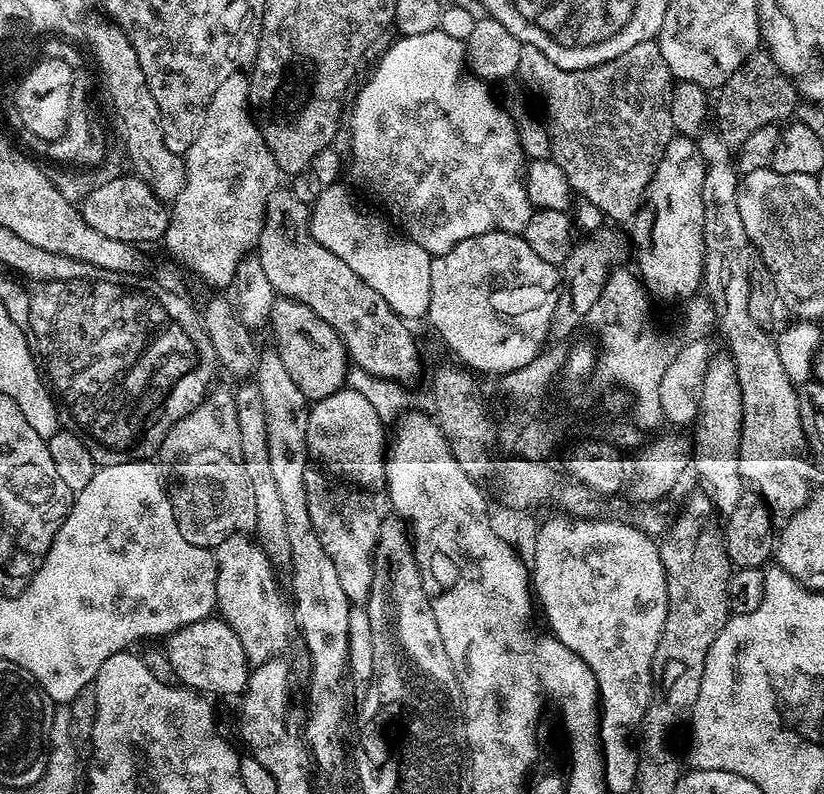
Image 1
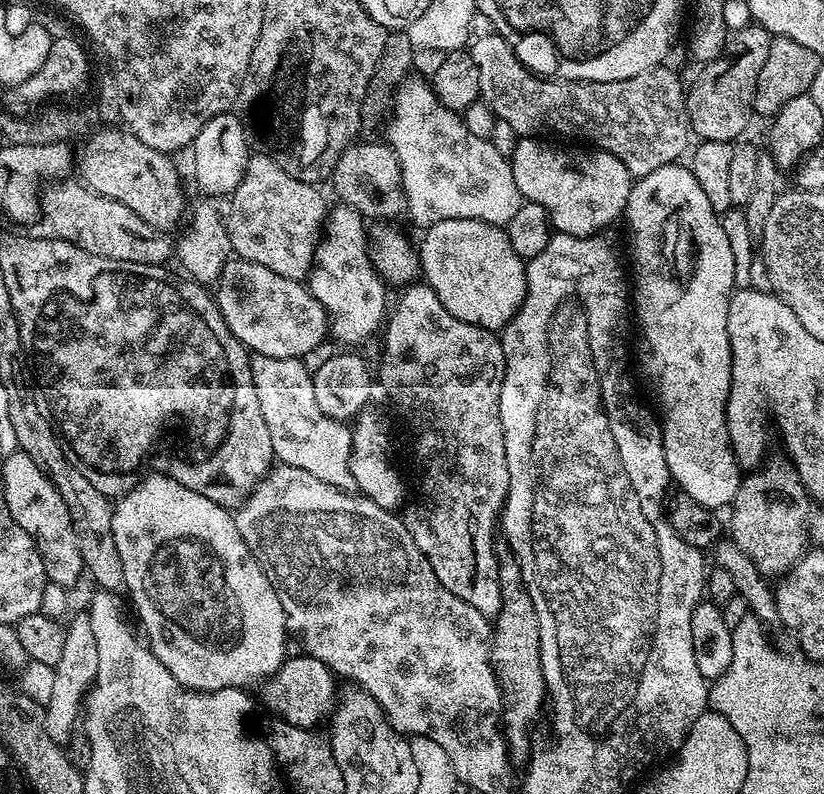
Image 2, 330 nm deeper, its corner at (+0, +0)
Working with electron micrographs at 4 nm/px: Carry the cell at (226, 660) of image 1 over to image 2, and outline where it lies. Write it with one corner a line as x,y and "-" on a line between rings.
299,654
293,658
285,659
280,669
273,676
263,681
260,696
264,704
273,713
273,717
290,722
299,728
315,729
315,724
320,724
329,719
334,707
334,699
337,693
337,677
327,664
323,664
318,658
307,654

